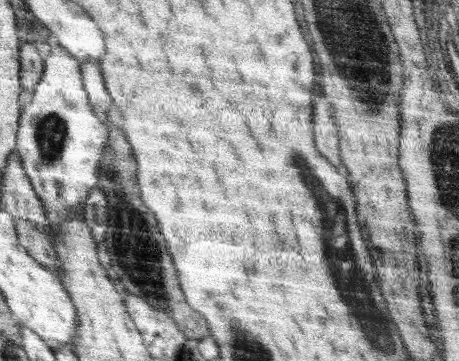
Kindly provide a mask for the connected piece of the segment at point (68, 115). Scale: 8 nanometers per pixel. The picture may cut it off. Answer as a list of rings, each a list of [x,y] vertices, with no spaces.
[[[59,43],[53,44],[46,49],[46,52],[46,72],[35,89],[31,103],[24,109],[18,134],[17,152],[27,175],[34,182],[37,195],[45,204],[49,219],[57,224],[69,222],[71,218],[85,214],[92,192],[102,180],[103,156],[106,154],[105,148],[109,146],[111,128],[99,118],[98,112],[93,110],[89,92],[85,90],[85,84],[83,84],[81,60]]]

